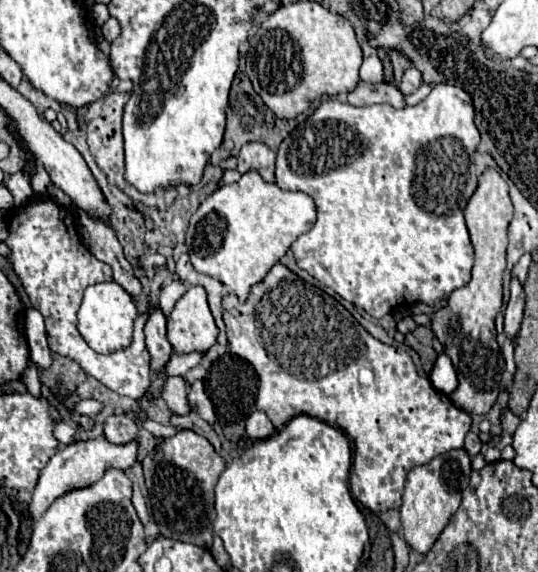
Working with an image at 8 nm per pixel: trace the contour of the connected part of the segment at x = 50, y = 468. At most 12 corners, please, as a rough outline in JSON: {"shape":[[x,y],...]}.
{"shape":[[138,440],[72,442],[42,470],[30,502],[38,518],[66,490],[110,466],[136,462]]}

